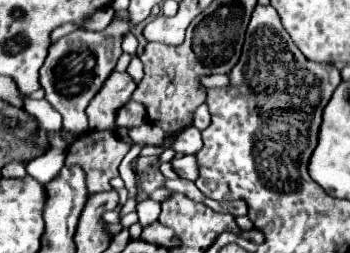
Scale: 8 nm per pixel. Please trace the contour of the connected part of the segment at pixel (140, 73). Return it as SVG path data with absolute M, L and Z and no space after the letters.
M137 55L132 58L126 71L136 83L142 80L144 76L143 64Z

